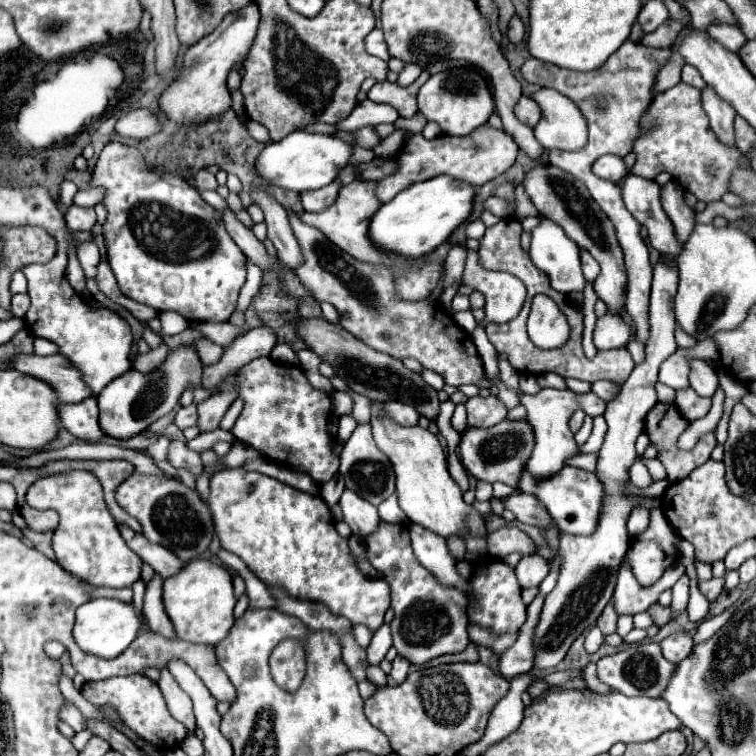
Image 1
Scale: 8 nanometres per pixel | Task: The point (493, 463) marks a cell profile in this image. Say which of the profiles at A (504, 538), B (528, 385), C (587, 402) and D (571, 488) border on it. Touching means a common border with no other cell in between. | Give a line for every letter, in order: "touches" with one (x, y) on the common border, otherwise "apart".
A: apart
B: apart
C: touches (533, 440)
D: touches (518, 478)

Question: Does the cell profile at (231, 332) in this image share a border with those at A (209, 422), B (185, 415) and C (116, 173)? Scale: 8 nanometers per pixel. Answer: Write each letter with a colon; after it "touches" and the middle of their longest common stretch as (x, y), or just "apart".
A: apart
B: apart
C: touches (211, 321)

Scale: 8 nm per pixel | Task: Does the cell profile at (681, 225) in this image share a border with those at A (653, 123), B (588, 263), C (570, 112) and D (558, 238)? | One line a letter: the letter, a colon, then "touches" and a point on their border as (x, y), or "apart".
A: touches (679, 184)
B: apart
C: apart
D: apart

